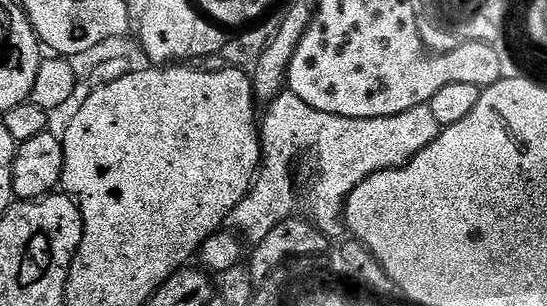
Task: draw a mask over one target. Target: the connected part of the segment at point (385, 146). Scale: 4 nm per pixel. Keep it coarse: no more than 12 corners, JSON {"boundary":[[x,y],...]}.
{"boundary":[[284,90],[259,126],[263,161],[227,224],[260,244],[296,215],[307,212],[345,236],[349,194],[438,138],[426,103],[341,118]]}

